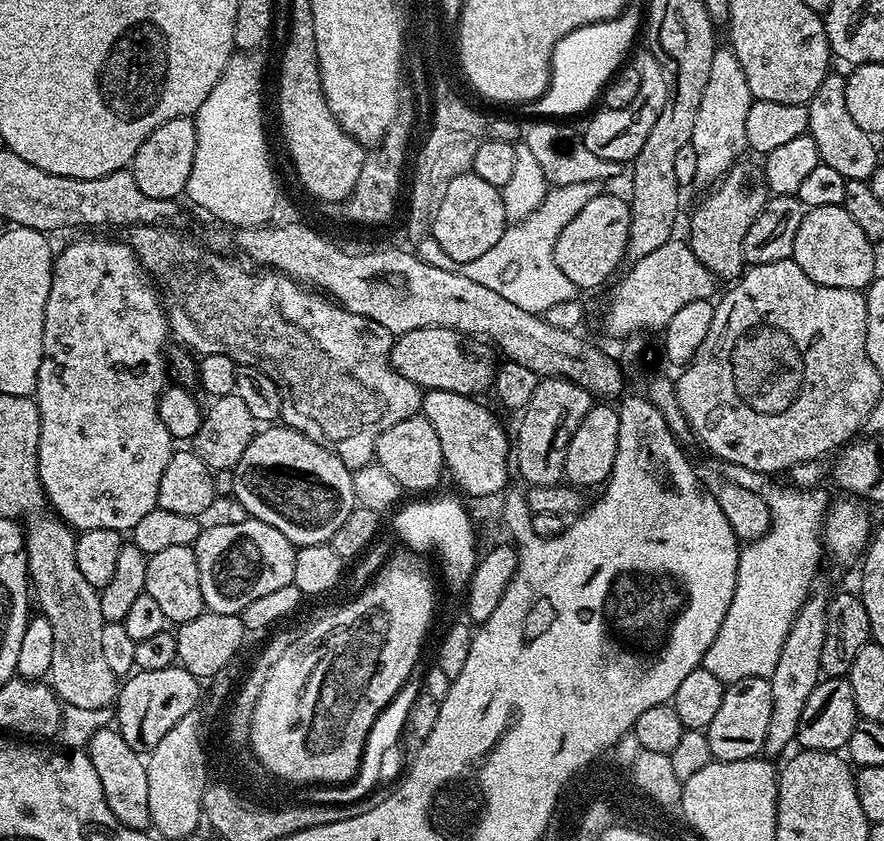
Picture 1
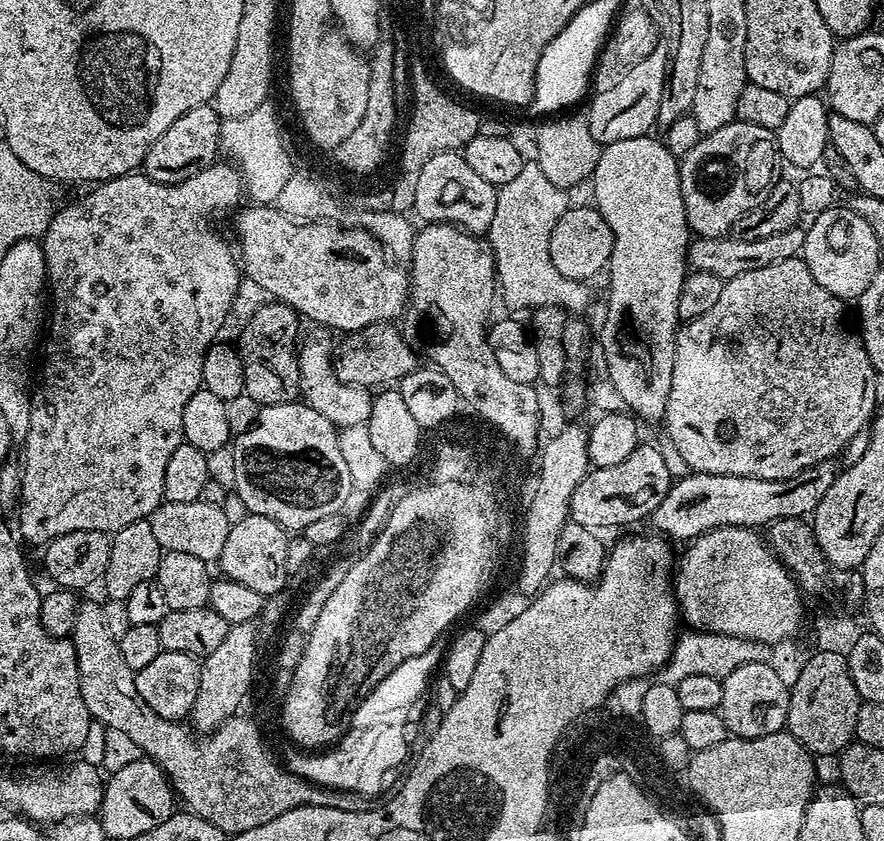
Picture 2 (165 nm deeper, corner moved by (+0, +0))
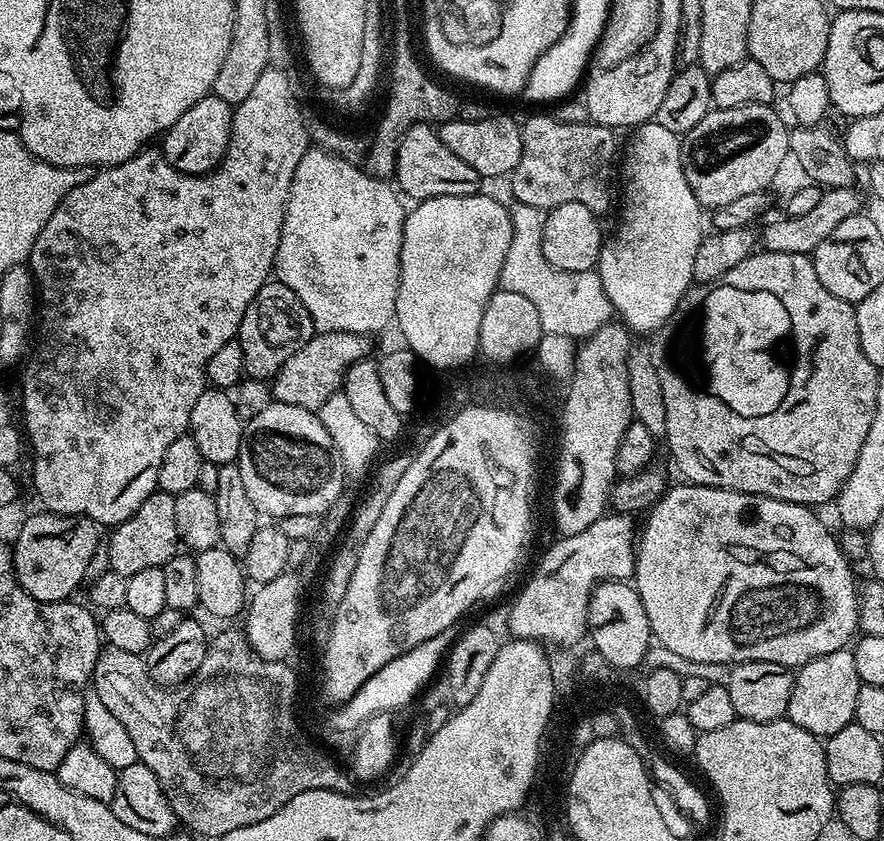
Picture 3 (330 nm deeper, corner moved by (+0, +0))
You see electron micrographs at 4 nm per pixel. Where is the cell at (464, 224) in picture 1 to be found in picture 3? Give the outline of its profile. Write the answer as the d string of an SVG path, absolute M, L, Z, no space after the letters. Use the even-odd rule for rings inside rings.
M431 123L412 124L406 130L395 154L394 180L399 191L405 197L408 195L412 202L421 202L432 196L475 195L482 188L482 177L471 166L466 166L462 158L446 150Z

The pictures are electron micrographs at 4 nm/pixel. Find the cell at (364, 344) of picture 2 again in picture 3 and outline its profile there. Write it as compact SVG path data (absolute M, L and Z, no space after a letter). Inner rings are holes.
M316 332L306 342L306 346L302 346L294 354L290 354L290 358L286 358L282 370L278 370L278 374L272 377L270 387L273 401L278 404L318 410L322 406L322 402L326 402L326 398L341 391L344 375L348 370L371 353L368 352L372 348L370 341L368 336L359 336L357 332Z

